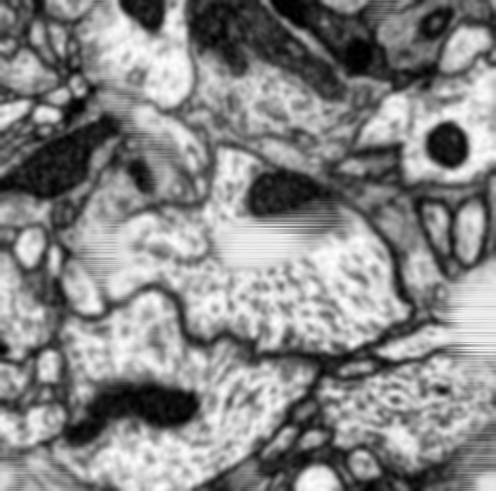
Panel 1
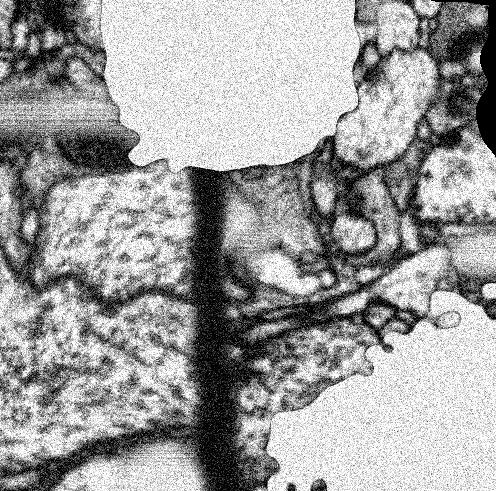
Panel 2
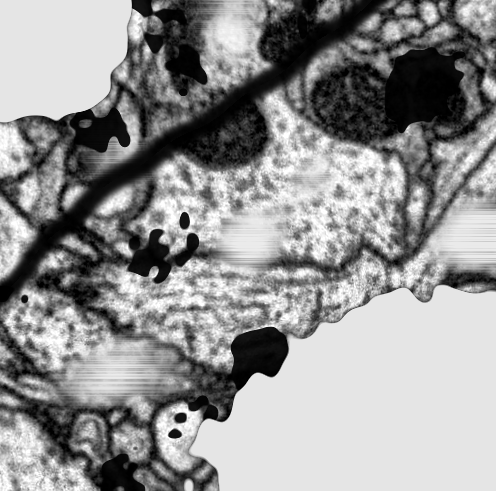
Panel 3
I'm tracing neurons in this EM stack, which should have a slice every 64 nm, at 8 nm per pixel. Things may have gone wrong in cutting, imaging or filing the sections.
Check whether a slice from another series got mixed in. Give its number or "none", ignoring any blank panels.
none

